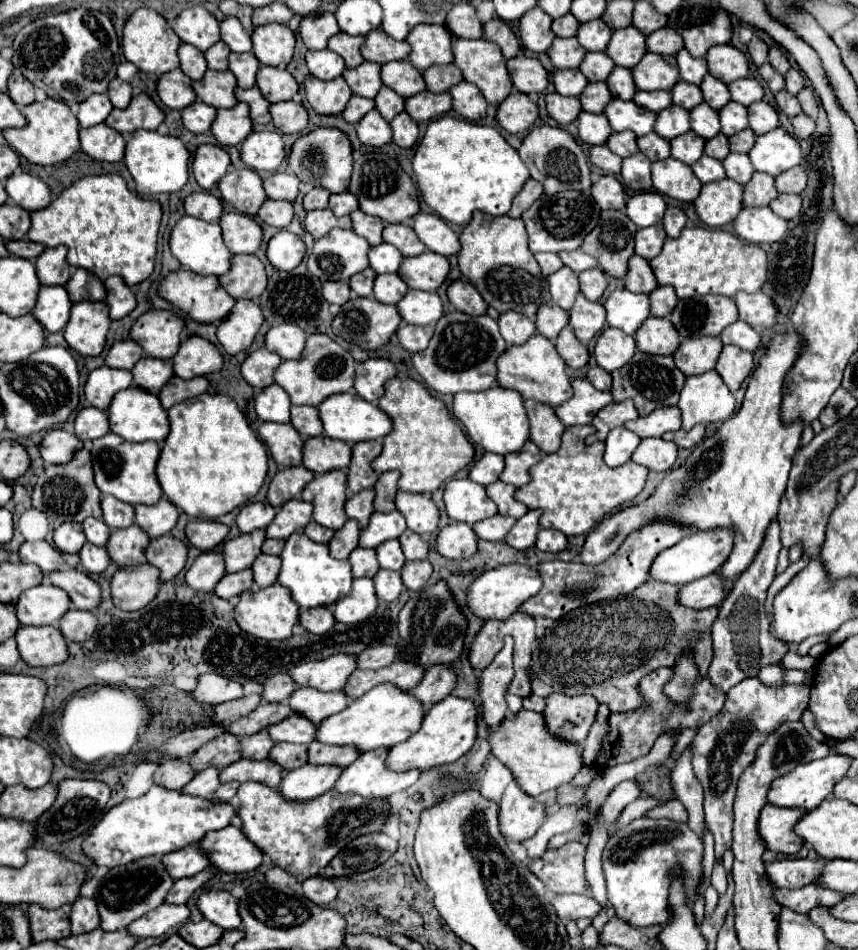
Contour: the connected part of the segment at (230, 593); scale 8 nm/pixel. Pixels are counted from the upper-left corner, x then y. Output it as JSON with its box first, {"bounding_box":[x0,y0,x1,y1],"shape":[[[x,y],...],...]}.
{"bounding_box":[216,569,254,599],"shape":[[[246,569],[246,571],[238,571],[238,573],[232,573],[232,575],[224,575],[222,581],[216,585],[216,595],[222,597],[222,599],[232,599],[232,597],[238,597],[242,595],[244,591],[248,591],[254,583],[254,577],[252,577],[252,571]]]}

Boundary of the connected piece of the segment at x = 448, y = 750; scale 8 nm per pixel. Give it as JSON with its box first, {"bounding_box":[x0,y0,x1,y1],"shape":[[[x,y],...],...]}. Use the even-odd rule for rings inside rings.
{"bounding_box":[386,695,478,771],"shape":[[[454,695],[432,705],[428,709],[428,713],[424,715],[420,731],[414,733],[408,741],[390,747],[388,757],[386,757],[388,769],[392,769],[392,771],[410,771],[410,769],[428,771],[432,767],[454,763],[456,759],[466,755],[476,741],[476,715],[478,715],[478,709],[476,709],[474,701],[460,699]]]}

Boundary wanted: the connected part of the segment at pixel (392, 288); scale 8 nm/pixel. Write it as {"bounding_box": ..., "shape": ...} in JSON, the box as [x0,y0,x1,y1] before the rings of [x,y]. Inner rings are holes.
{"bounding_box":[374,273,408,305],"shape":[[[396,273],[378,275],[374,281],[374,297],[380,303],[396,305],[406,295],[406,291],[408,291],[408,285]]]}

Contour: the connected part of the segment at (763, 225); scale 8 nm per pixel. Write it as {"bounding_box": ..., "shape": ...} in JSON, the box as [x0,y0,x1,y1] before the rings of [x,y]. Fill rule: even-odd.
{"bounding_box":[734,207,788,243],"shape":[[[770,207],[742,209],[734,221],[734,231],[740,239],[748,243],[774,243],[784,237],[788,229],[788,221],[780,219]]]}

